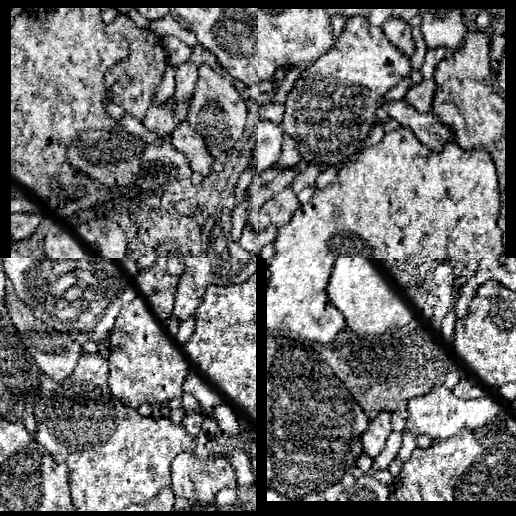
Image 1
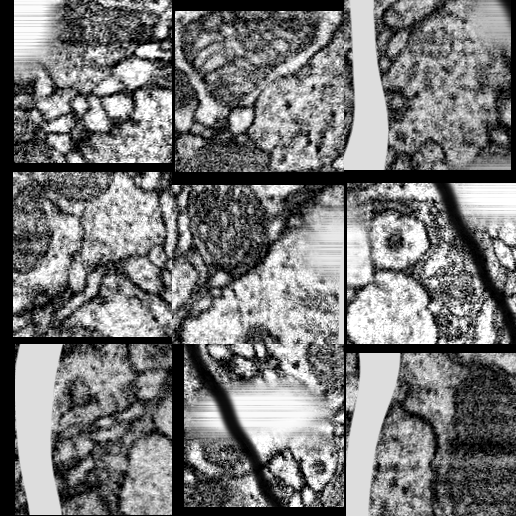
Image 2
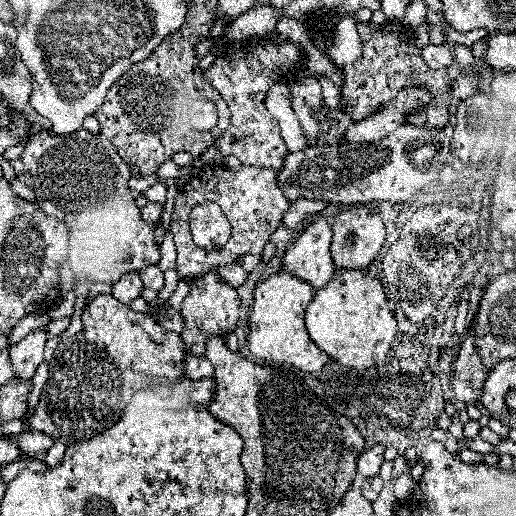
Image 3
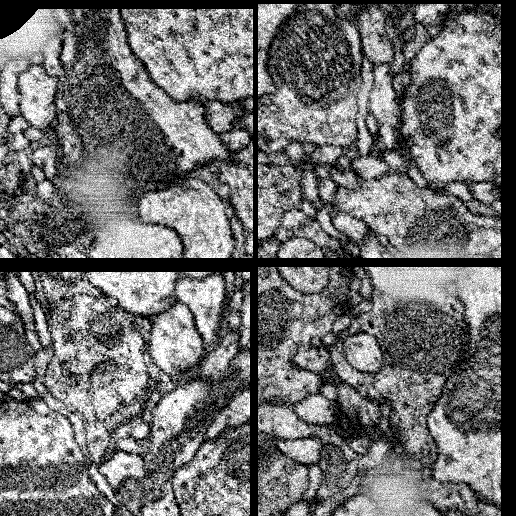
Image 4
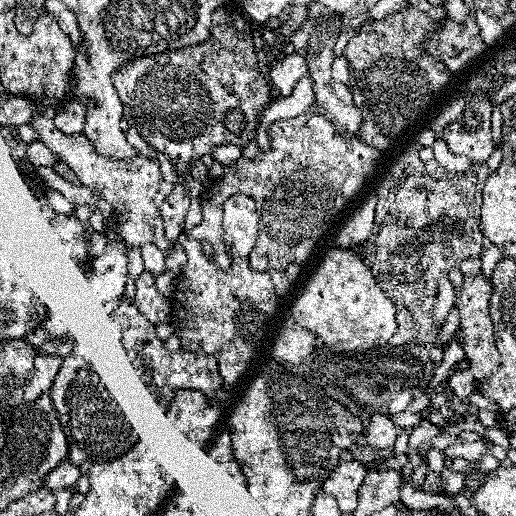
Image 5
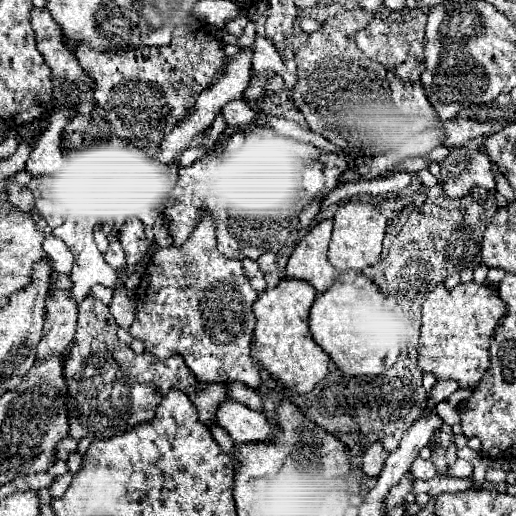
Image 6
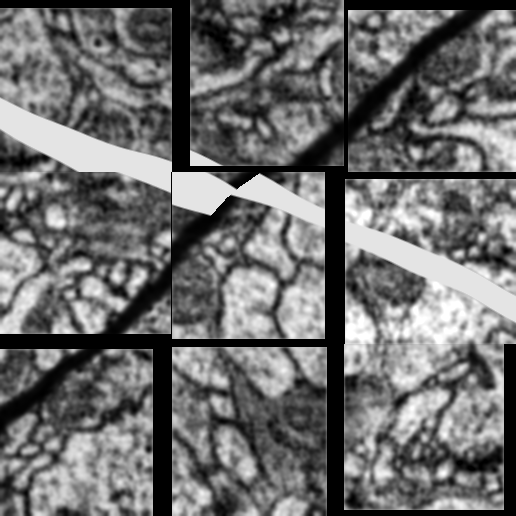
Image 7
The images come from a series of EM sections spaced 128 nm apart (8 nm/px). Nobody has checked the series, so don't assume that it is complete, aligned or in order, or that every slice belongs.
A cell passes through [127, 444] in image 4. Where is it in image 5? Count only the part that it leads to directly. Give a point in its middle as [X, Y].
[447, 160]

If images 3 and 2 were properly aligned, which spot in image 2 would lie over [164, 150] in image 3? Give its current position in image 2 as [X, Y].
[321, 156]

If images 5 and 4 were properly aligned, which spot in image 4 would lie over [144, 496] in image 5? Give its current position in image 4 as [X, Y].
[237, 19]

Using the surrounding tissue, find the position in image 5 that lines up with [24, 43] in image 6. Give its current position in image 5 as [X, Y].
[52, 36]

